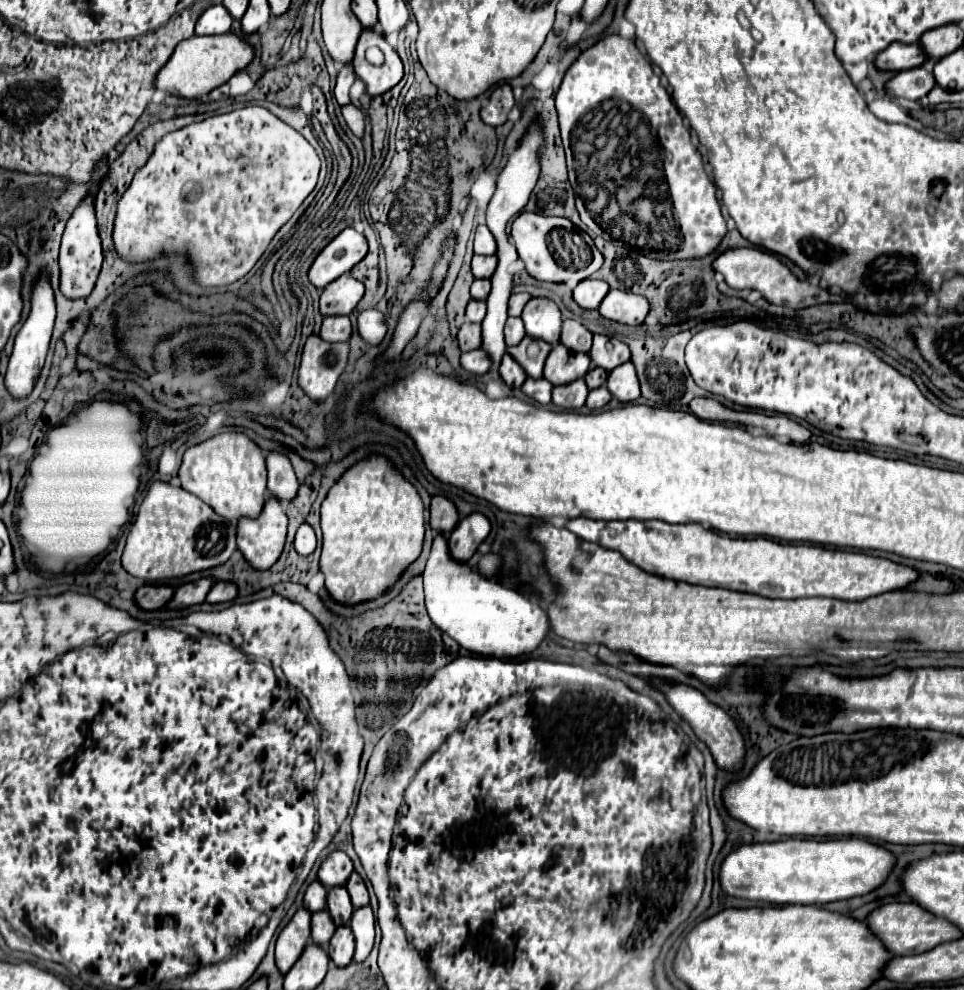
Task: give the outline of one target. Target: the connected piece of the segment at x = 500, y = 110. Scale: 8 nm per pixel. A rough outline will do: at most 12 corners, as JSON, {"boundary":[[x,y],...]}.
{"boundary":[[504,83],[492,91],[482,109],[490,127],[504,125],[514,107],[512,87]]}

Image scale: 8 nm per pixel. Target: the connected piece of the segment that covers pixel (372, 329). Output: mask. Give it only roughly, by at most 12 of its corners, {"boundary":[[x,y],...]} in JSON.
{"boundary":[[368,309],[358,317],[366,343],[380,345],[388,333],[384,315]]}

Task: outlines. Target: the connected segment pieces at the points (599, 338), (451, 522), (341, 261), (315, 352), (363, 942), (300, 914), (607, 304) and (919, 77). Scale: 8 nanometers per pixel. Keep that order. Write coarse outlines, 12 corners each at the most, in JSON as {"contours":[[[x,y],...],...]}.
{"contours":[[[594,335],[592,365],[612,371],[630,361],[624,341]],[[432,497],[430,527],[450,533],[458,523],[452,501]],[[348,227],[312,263],[318,289],[366,257],[366,237]],[[348,343],[304,345],[298,383],[326,399],[348,365]],[[358,907],[350,927],[356,937],[354,961],[364,961],[374,945],[372,907]],[[300,907],[276,939],[276,965],[290,971],[310,939]],[[612,289],[600,305],[602,317],[642,325],[646,297]],[[924,67],[898,73],[888,93],[918,101],[936,85]]]}

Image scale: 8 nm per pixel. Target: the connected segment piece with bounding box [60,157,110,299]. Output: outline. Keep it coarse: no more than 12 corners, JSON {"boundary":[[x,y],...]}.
{"boundary":[[102,157],[92,187],[66,223],[60,289],[90,295],[102,267],[94,199],[110,171]]}

